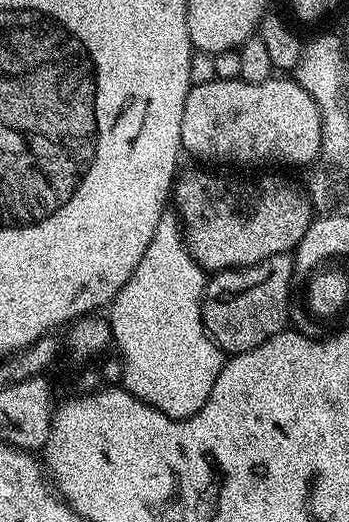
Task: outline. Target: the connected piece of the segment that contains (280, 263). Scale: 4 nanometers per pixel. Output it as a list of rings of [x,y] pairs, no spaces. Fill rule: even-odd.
[[[292,254],[267,257],[267,261],[250,267],[218,271],[206,282],[201,316],[207,333],[222,351],[230,356],[247,353],[286,330],[291,315],[291,292],[295,287],[293,258]]]

